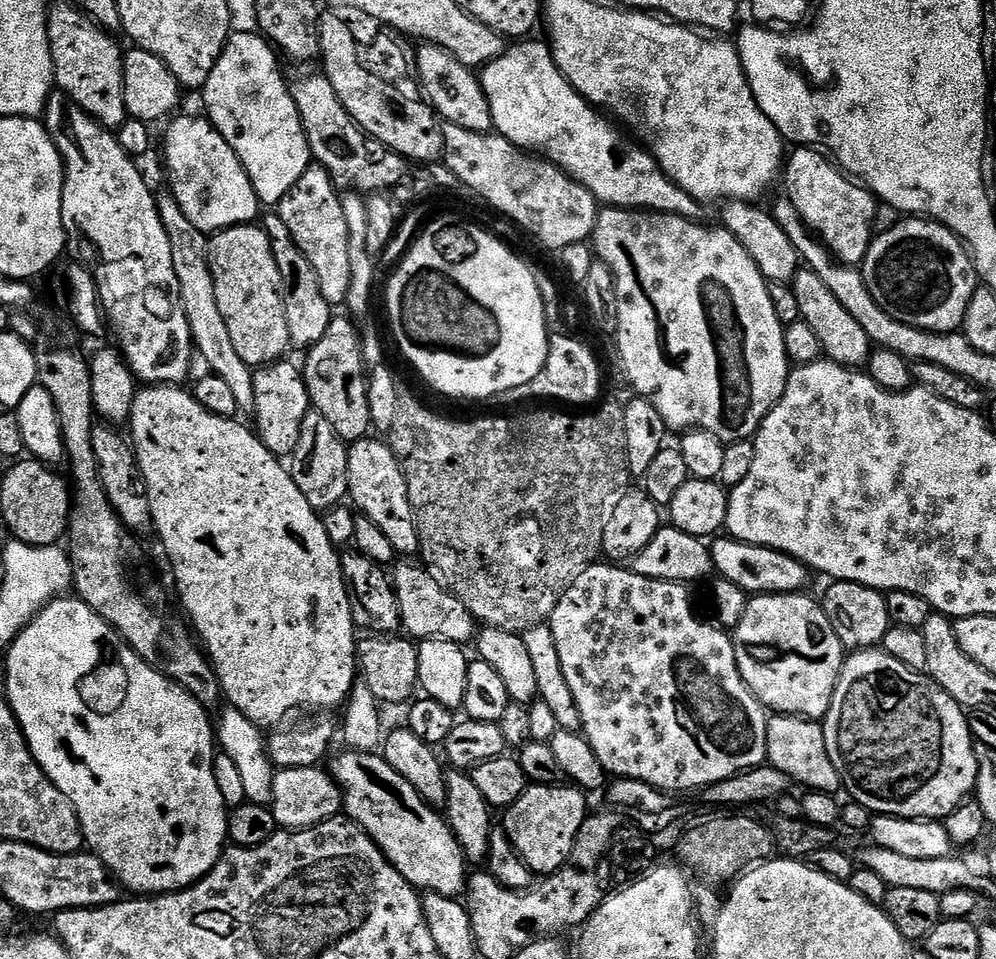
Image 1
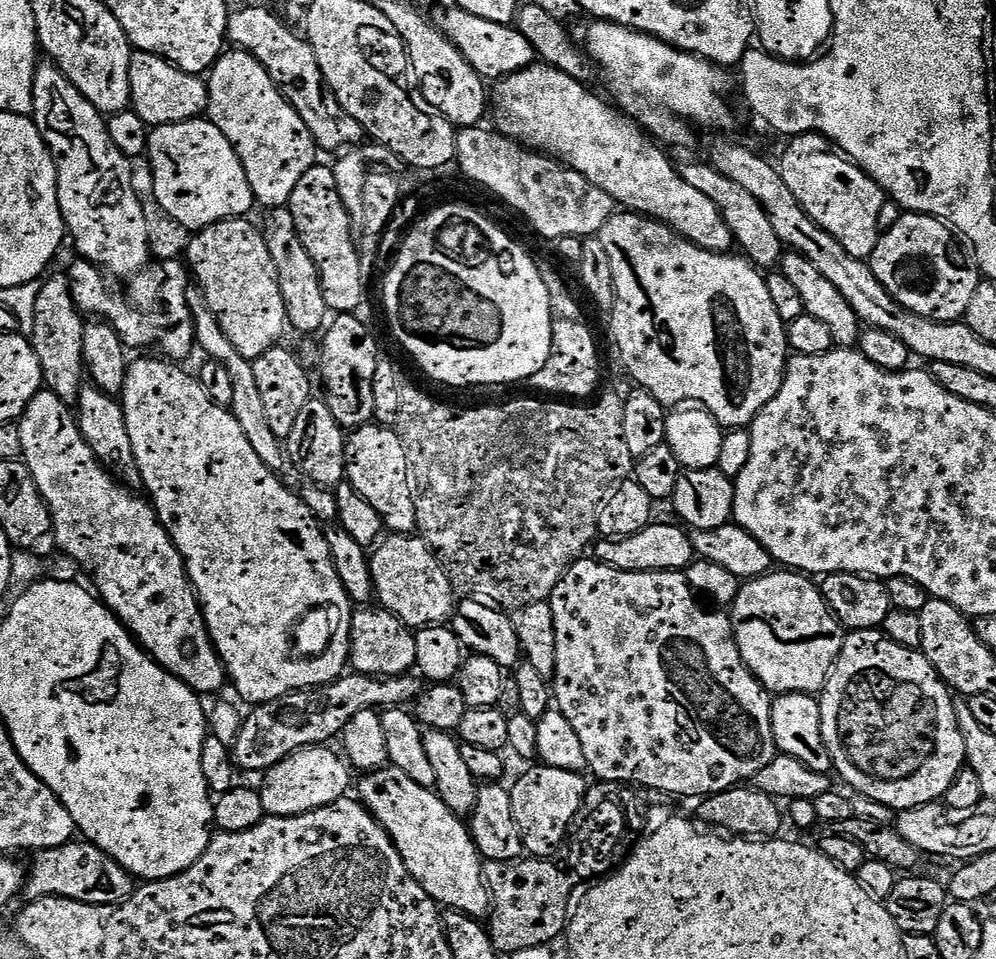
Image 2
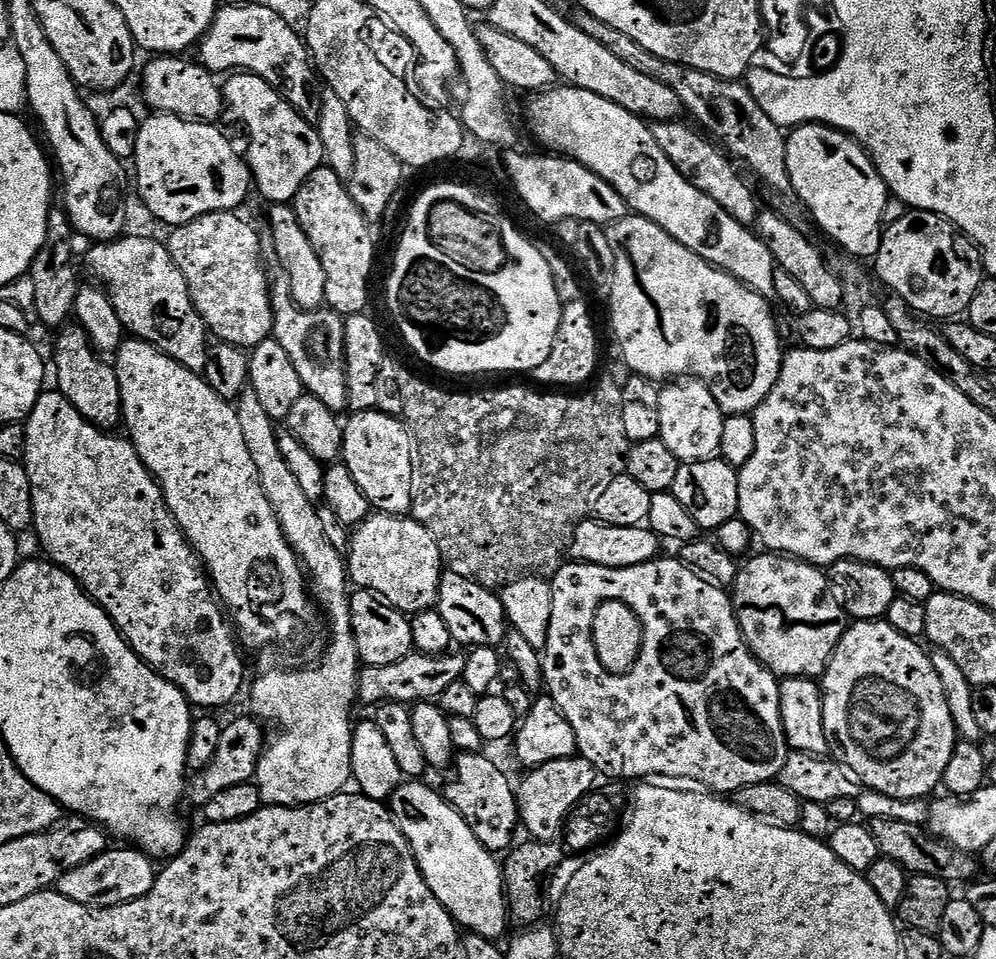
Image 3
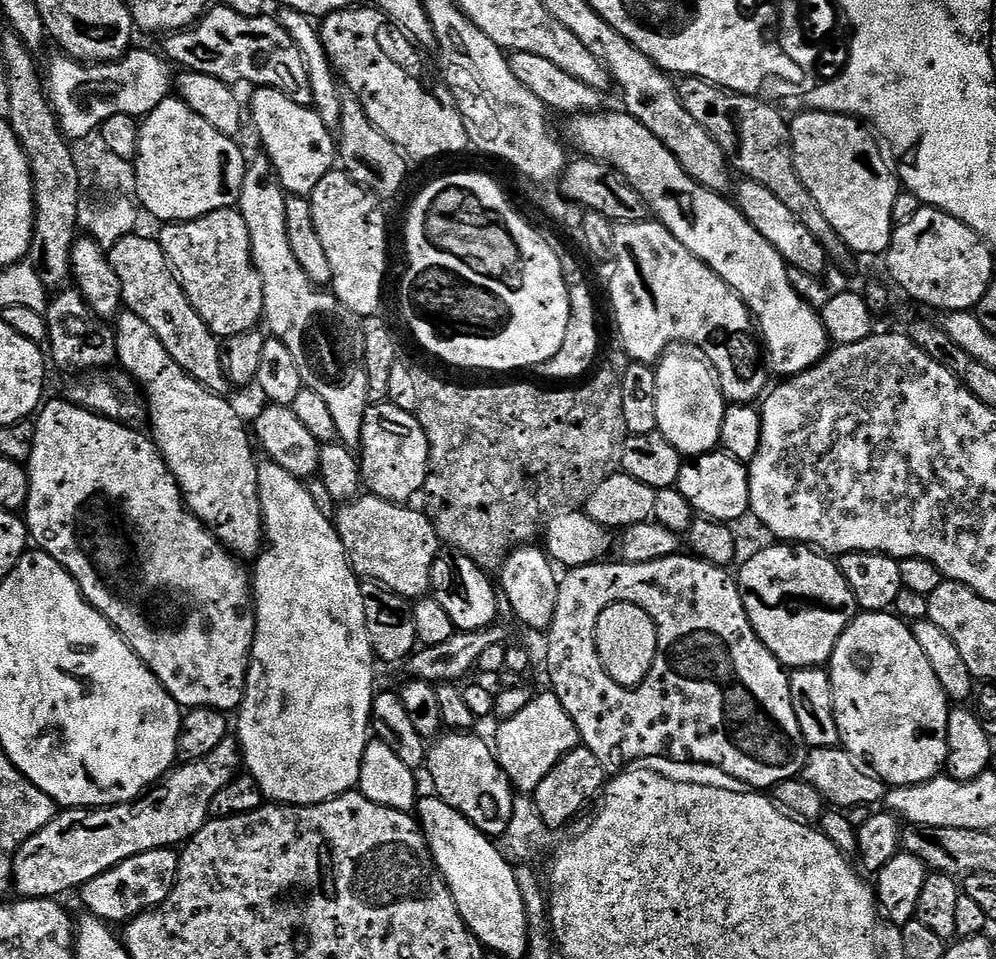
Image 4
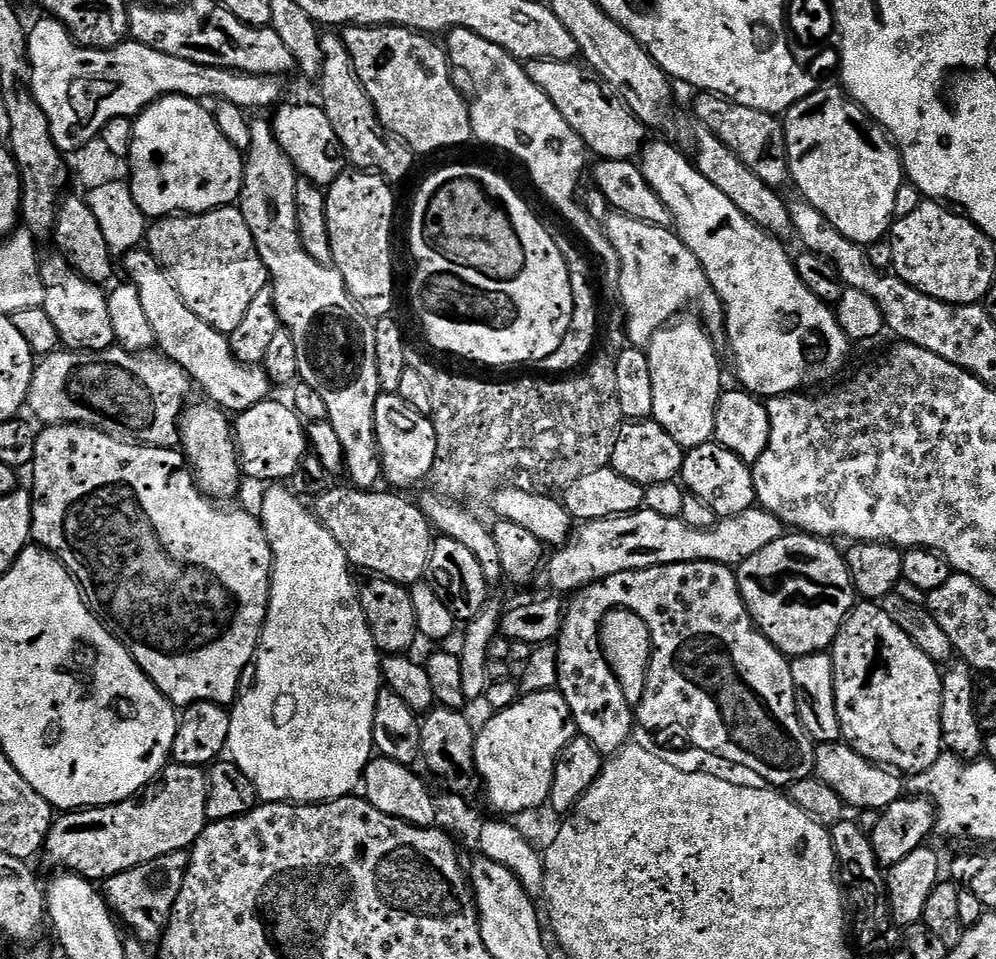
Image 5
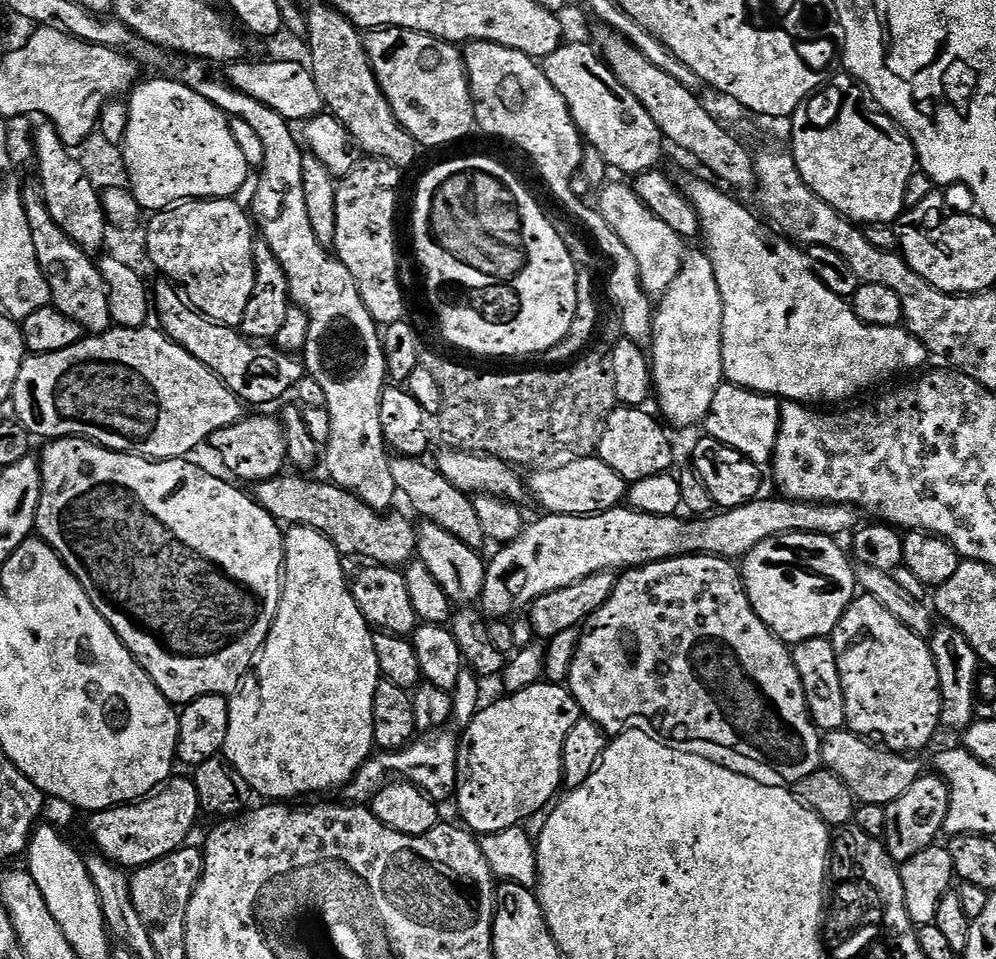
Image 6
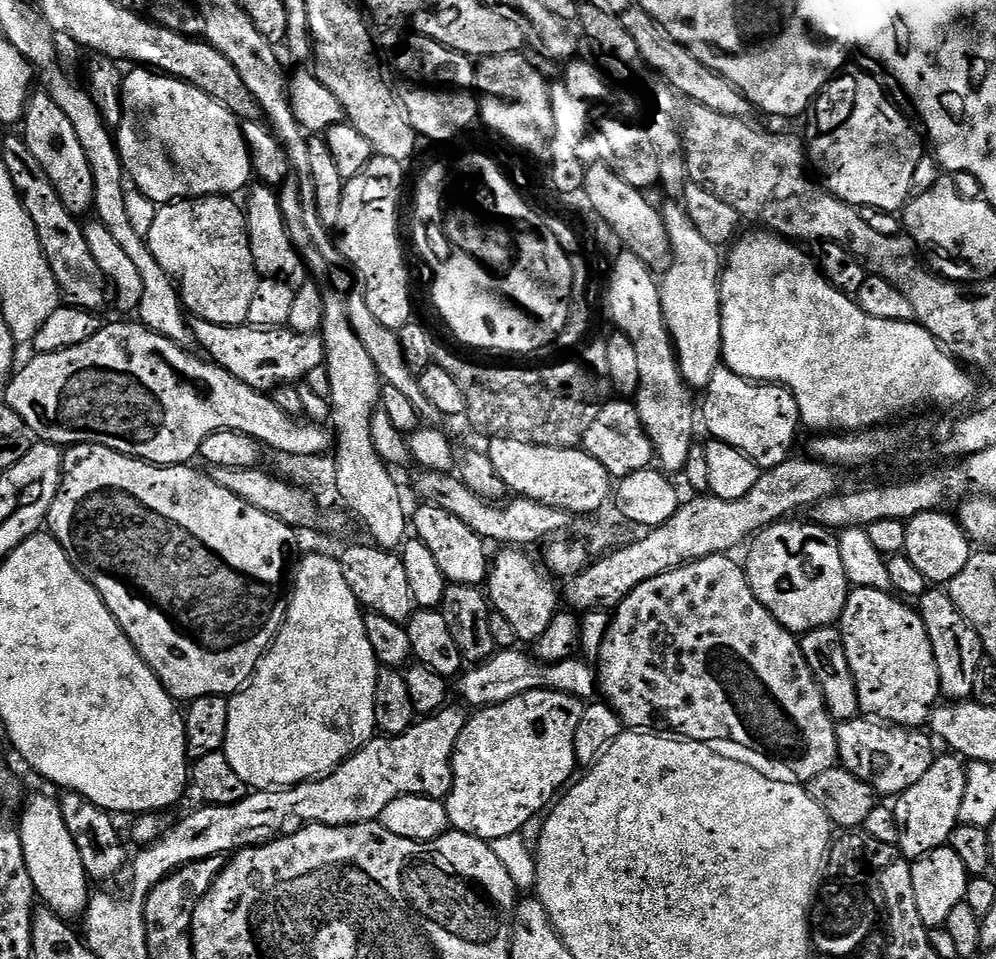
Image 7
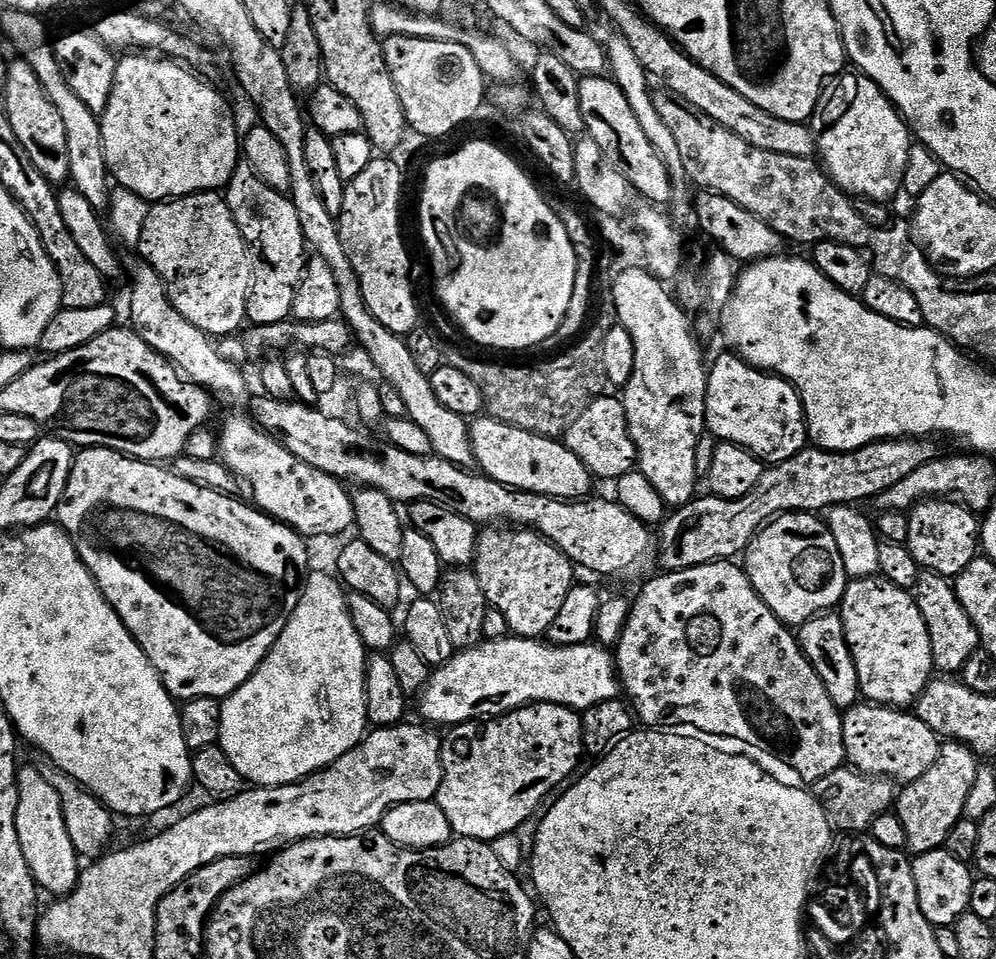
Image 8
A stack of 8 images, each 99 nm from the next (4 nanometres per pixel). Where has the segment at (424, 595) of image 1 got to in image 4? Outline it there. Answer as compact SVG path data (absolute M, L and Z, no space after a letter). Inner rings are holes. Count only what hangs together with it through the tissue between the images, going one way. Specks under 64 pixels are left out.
M361 494L354 500L341 503L334 512L336 533L346 550L352 571L357 577L388 588L409 602L423 597L427 593L424 591L432 588L432 564L442 548L442 541L436 535L436 525L423 511L420 512L415 512L412 506L392 504L371 494Z

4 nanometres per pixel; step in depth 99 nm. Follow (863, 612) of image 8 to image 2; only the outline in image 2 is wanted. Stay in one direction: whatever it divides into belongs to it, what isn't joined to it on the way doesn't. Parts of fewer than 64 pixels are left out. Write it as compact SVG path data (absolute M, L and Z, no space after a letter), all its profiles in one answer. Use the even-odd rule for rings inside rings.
M857 628L845 635L844 649L840 651L840 656L836 659L836 667L833 668L831 676L828 677L828 683L825 684L823 692L819 693L818 699L822 714L822 738L830 750L832 767L835 775L840 775L853 788L851 789L853 793L868 796L874 802L881 803L882 806L893 809L897 813L902 813L907 808L920 808L924 804L937 803L944 797L946 790L950 790L950 782L954 782L960 769L965 767L964 739L956 717L953 693L948 685L940 679L934 666L930 666L930 662L924 657L923 652L894 642L889 636L884 635L880 628Z

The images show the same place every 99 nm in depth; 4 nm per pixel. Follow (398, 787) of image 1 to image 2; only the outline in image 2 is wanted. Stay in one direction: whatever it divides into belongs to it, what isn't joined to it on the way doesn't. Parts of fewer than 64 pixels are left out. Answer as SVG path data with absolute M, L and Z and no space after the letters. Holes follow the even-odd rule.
M377 768L375 772L361 775L359 780L359 799L388 831L398 854L402 854L402 862L406 862L406 870L410 870L410 874L424 887L426 894L430 894L437 905L445 909L465 912L468 916L477 918L487 917L490 911L488 885L484 883L482 857L472 840L469 825L461 817L454 815L433 789L418 786L418 782L411 780L400 768Z

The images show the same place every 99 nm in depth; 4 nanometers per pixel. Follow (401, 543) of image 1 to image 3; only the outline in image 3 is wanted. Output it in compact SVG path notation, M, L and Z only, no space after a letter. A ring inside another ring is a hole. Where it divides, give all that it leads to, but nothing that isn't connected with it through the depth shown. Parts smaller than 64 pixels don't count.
M379 410L357 412L349 417L349 420L346 420L343 425L342 462L348 467L350 474L354 474L354 482L358 482L362 494L366 494L366 498L372 503L372 507L377 513L385 516L408 516L412 511L416 462L414 459L414 441L407 423L403 419L387 416L385 412Z

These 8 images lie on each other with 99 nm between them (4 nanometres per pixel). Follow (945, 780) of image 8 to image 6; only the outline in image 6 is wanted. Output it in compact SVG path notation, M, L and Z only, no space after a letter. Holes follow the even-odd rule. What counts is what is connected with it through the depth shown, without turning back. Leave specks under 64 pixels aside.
M921 774L916 779L914 786L902 794L902 798L894 798L885 807L885 834L884 845L888 848L890 858L902 865L914 854L933 847L936 840L944 832L944 823L947 818L947 811L950 810L951 790L947 782L939 774Z

